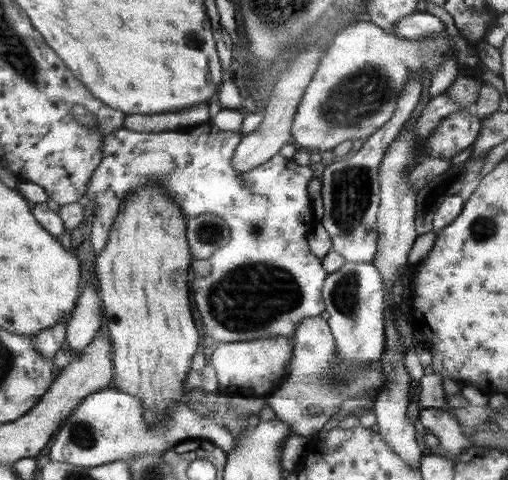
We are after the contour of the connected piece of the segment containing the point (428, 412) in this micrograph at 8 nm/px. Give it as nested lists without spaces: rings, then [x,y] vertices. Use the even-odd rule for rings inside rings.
[[[425,408],[420,413],[420,422],[428,432],[438,436],[442,448],[456,458],[464,449],[472,443],[470,434],[460,426],[457,418],[441,408]]]

